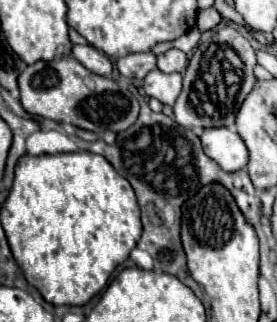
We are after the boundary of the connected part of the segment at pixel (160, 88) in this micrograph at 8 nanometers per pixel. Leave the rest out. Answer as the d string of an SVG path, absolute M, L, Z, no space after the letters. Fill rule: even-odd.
M156 68L144 78L142 88L144 88L146 96L158 98L162 104L172 106L176 102L176 96L180 94L180 88L182 88L182 74L178 74L178 72L166 74Z

